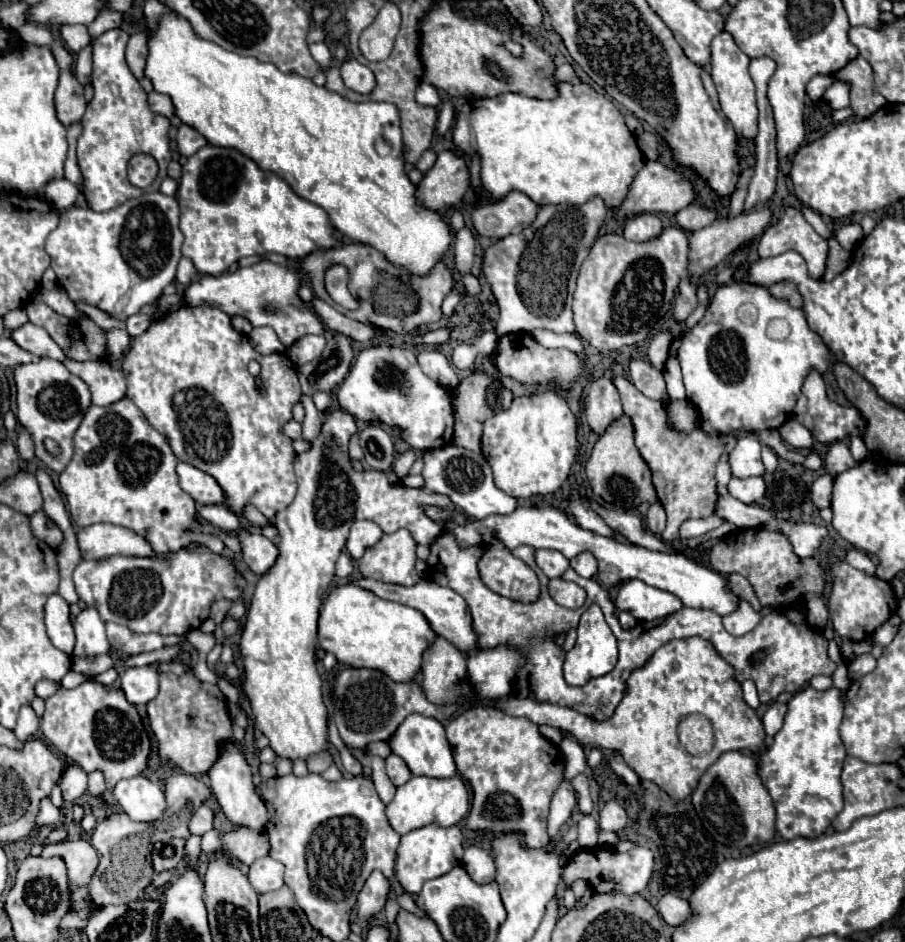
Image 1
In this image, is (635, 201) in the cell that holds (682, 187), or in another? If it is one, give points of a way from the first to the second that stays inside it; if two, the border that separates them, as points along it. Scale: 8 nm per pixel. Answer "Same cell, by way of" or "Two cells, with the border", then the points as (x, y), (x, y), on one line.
Same cell, by way of (647, 201)

